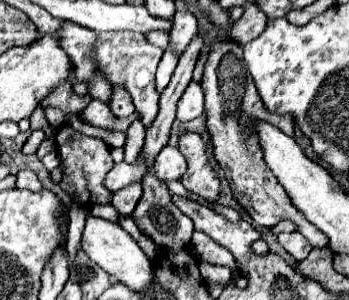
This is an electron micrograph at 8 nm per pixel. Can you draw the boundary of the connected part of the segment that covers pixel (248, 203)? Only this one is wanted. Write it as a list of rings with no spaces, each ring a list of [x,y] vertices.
[[[225,38],[213,44],[213,50],[205,64],[201,88],[205,92],[205,116],[207,116],[207,130],[213,142],[213,158],[225,170],[225,178],[233,190],[233,198],[247,210],[247,214],[259,226],[273,228],[281,220],[291,220],[297,226],[297,232],[301,232],[313,248],[327,248],[329,238],[321,234],[311,222],[307,222],[305,216],[291,204],[285,188],[279,184],[279,180],[263,160],[263,148],[259,144],[259,136],[253,132],[255,122],[257,120],[269,122],[281,128],[281,132],[285,132],[287,136],[295,136],[293,130],[295,122],[293,116],[273,114],[261,104],[253,78],[241,58],[241,46]]]

